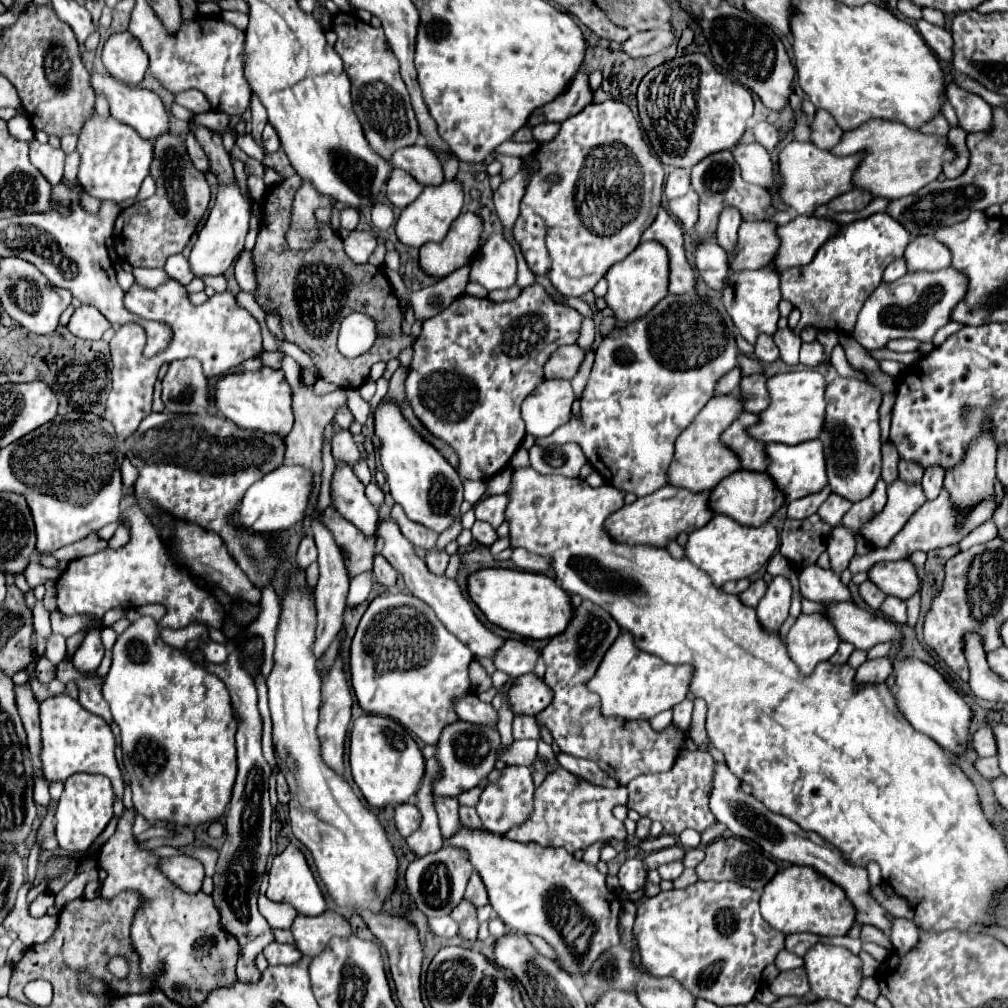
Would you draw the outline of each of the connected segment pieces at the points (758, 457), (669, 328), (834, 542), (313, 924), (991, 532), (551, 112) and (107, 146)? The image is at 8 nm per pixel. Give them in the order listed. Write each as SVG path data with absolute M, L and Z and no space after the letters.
M740 412L740 416L722 432L720 442L728 446L738 458L740 458L740 468L742 470L752 470L752 472L764 472L764 446L756 440L752 440L746 432L748 424L756 422L756 414L750 412Z
M696 292L674 296L668 294L646 316L604 336L596 350L596 360L588 386L582 394L582 420L572 418L570 430L558 428L548 438L538 438L538 446L576 442L582 446L588 462L604 480L636 496L652 494L666 484L666 470L674 456L674 442L680 432L694 420L704 404L714 396L716 380L736 366L734 324L720 298L700 296Z
M842 524L834 526L834 530L828 536L828 556L832 570L840 574L848 568L850 558L856 554L856 538L854 532Z
M326 910L320 916L296 916L292 924L292 934L296 938L296 948L302 954L318 956L326 948L332 936L348 938L352 934L350 922L334 910Z
M988 520L988 522L984 522L982 526L978 526L976 530L972 530L972 532L970 532L962 542L960 542L960 550L970 548L970 546L974 546L974 544L988 542L988 540L996 538L996 534L998 534L998 530L996 530L994 520Z
M578 72L570 86L552 102L544 104L540 110L532 112L532 116L528 118L530 126L538 126L542 122L564 122L566 118L570 118L572 114L578 114L582 108L586 108L588 104L592 104L592 90L588 84L588 76L584 72Z
M96 114L88 124L84 124L84 132L78 136L78 152L82 154L78 180L84 190L98 200L112 200L118 204L128 198L136 198L142 180L150 172L152 142L142 138L134 128L112 120L112 116L104 120Z

